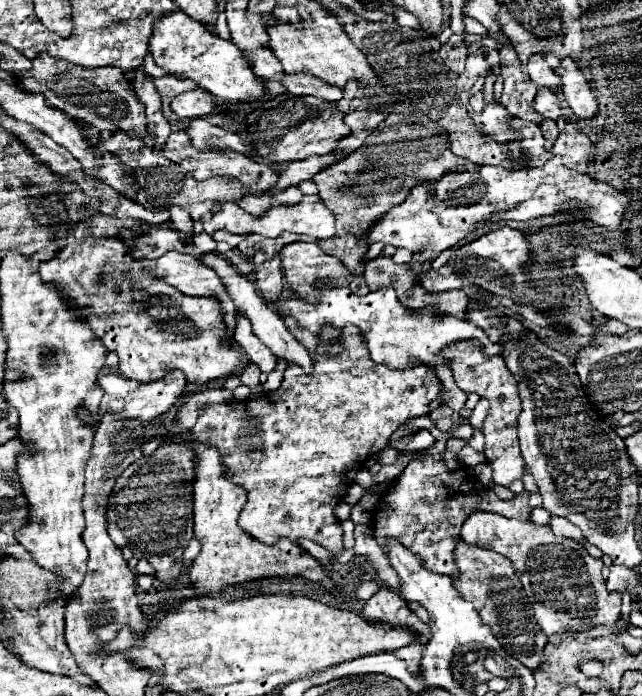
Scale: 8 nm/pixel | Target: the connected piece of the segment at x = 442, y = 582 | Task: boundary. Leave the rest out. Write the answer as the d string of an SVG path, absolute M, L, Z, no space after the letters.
M391 542L389 546L391 546L389 562L401 578L401 596L407 602L413 602L413 600L419 602L429 612L429 618L431 618L429 626L433 632L433 638L427 646L429 654L433 652L433 654L459 654L459 656L463 656L463 650L467 650L469 644L481 644L483 648L493 650L493 652L501 650L501 644L493 636L491 628L483 624L483 620L479 618L479 614L475 612L471 602L465 602L459 596L459 592L455 590L449 576L439 576L439 574L425 570L423 564L419 562L419 558L415 558L415 554L411 554L409 550L403 550L403 546L399 546L399 542Z

